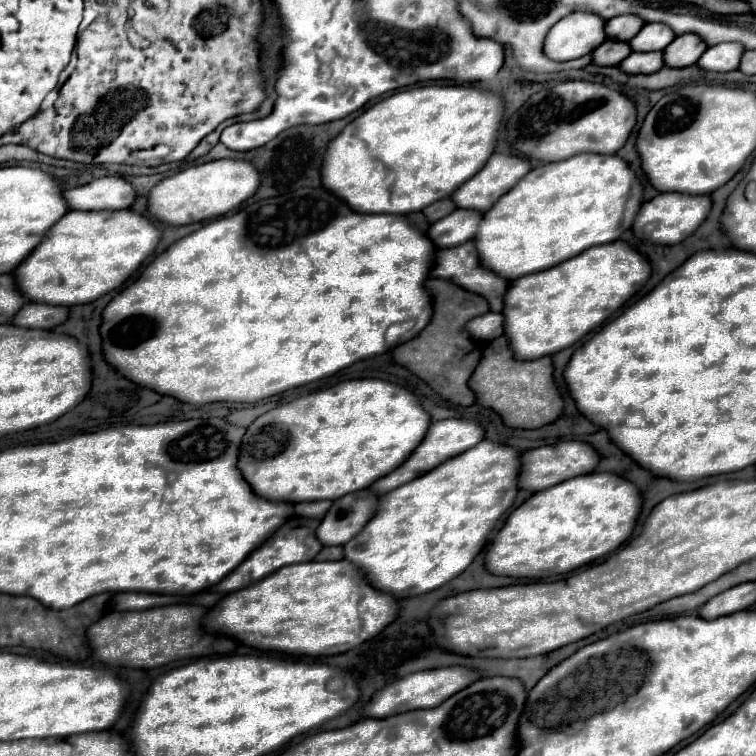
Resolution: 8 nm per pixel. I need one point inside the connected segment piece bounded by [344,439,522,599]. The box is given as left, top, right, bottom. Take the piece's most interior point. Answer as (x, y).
(428, 531)

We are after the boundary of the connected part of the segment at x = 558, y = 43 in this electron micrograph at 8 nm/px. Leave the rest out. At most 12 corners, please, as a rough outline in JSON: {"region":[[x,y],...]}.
{"region":[[574,11],[546,35],[544,53],[570,61],[606,41],[606,19]]}

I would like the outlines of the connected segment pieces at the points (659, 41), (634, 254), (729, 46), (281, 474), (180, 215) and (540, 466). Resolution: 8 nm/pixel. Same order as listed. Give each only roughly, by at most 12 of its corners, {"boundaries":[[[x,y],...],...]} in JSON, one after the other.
{"boundaries":[[[646,23],[630,41],[632,51],[666,49],[676,33],[664,23]],[[626,241],[514,279],[506,335],[522,359],[574,345],[652,265]],[[736,41],[708,47],[698,67],[734,71],[744,55]],[[350,379],[260,415],[238,469],[272,501],[370,487],[420,445],[404,387]],[[244,159],[162,179],[148,209],[170,225],[238,209],[260,187]],[[582,441],[526,451],[522,489],[590,473],[598,451]]]}

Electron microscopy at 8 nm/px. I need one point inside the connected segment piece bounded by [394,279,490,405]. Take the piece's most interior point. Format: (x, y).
(444, 355)

